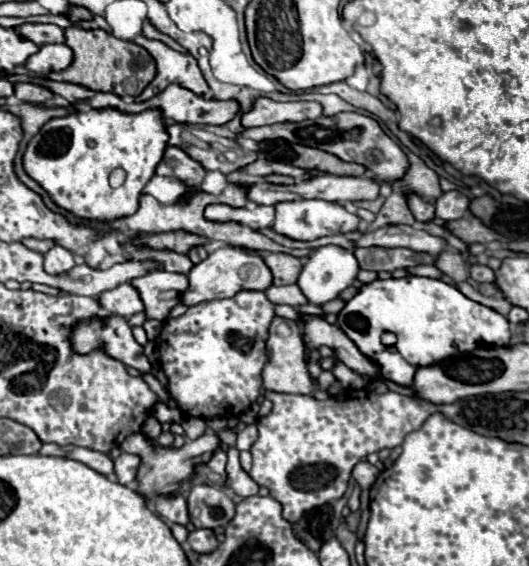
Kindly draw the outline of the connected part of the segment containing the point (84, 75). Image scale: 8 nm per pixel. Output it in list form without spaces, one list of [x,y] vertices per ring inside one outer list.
[[[70,26],[64,32],[66,32],[66,46],[74,52],[74,60],[68,68],[60,72],[50,72],[48,74],[50,80],[80,84],[96,92],[112,92],[118,84],[124,84],[126,80],[136,80],[138,86],[140,84],[146,86],[156,76],[154,58],[134,42],[118,40],[104,30],[84,30],[80,26]]]

